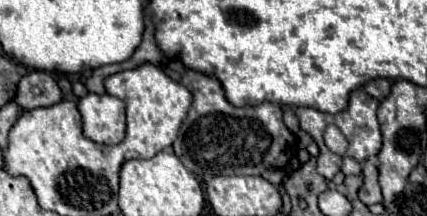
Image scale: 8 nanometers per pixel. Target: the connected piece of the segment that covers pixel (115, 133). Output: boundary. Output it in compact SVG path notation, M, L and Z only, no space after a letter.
M86 94L78 100L84 136L100 144L118 144L126 136L126 106L108 94Z

